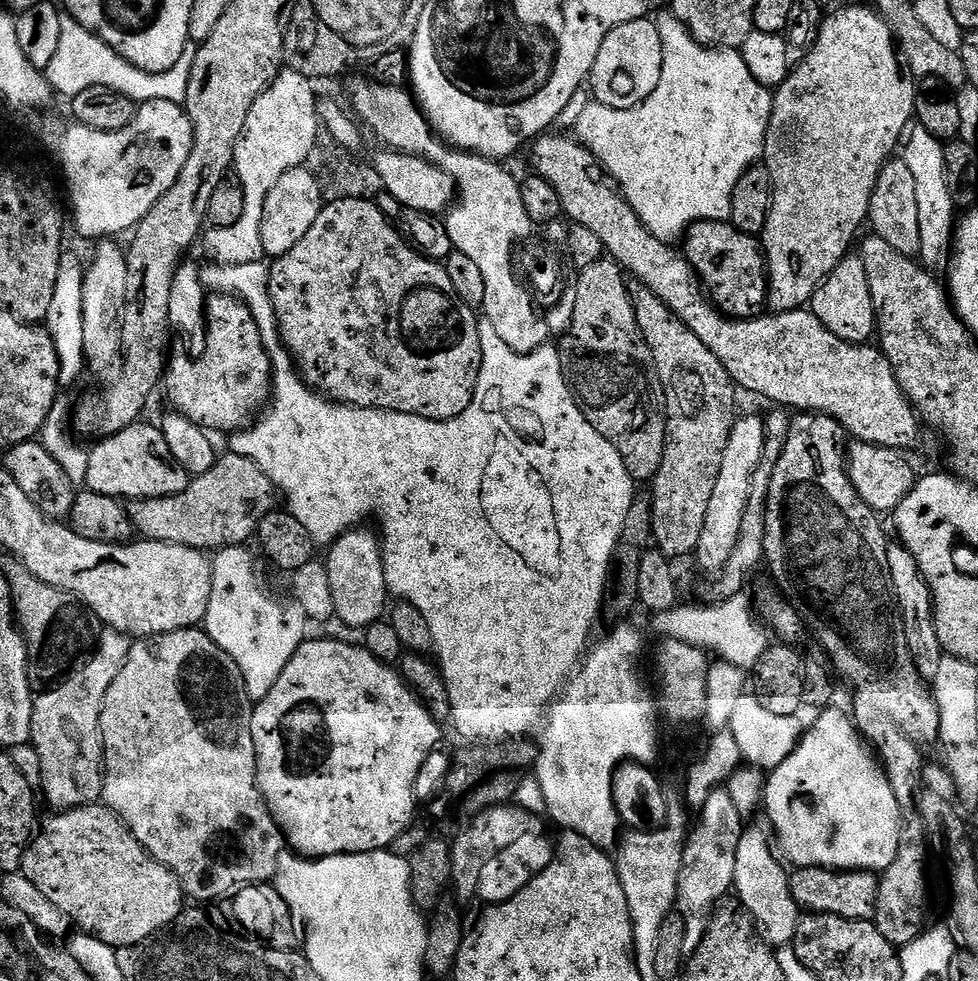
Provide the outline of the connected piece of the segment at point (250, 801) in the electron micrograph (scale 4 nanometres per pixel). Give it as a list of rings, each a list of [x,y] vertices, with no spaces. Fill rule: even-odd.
[[[199,627],[183,628],[177,632],[163,632],[160,636],[149,636],[140,638],[135,641],[128,649],[128,657],[122,666],[122,670],[118,670],[118,678],[114,678],[114,686],[110,686],[110,690],[106,690],[106,698],[102,702],[102,714],[100,715],[100,733],[104,739],[104,795],[103,803],[116,816],[120,817],[121,822],[129,828],[134,837],[145,850],[156,859],[159,864],[165,864],[180,879],[180,885],[184,888],[185,897],[189,901],[192,900],[220,900],[231,897],[233,893],[242,888],[251,888],[257,884],[268,884],[275,881],[276,871],[278,870],[278,858],[286,850],[286,841],[280,827],[276,825],[276,819],[272,816],[272,812],[268,809],[268,803],[264,800],[262,790],[258,786],[258,774],[256,773],[256,751],[254,750],[254,734],[252,733],[252,709],[254,702],[248,697],[246,690],[246,682],[242,678],[242,670],[238,666],[238,662],[234,662],[234,658],[230,658],[230,654],[226,654],[226,650],[222,650],[216,643],[208,637],[207,632]]]

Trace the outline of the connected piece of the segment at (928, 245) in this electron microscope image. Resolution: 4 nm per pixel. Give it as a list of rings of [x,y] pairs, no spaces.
[[[913,125],[902,146],[900,158],[906,162],[910,174],[913,175],[917,196],[919,226],[919,261],[925,267],[935,268],[942,258],[947,257],[954,240],[956,225],[956,207],[944,175],[944,144],[932,136],[928,130]]]

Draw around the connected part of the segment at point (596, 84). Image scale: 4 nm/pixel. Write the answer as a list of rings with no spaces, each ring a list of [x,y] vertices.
[[[645,18],[626,22],[610,34],[602,42],[598,50],[598,58],[594,58],[594,66],[590,77],[590,88],[599,103],[626,110],[642,103],[658,86],[658,78],[662,78],[662,38],[658,38],[658,30],[651,19]]]

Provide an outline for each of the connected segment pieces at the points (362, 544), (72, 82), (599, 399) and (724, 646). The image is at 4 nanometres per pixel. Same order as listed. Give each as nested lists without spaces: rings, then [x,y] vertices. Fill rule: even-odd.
[[[357,526],[349,532],[343,532],[336,543],[327,549],[328,557],[323,563],[330,574],[335,619],[341,620],[348,628],[365,630],[371,627],[385,615],[389,607],[390,593],[386,586],[384,551],[380,548],[380,541],[381,537],[377,533],[375,536],[368,526]]]
[[[75,18],[62,19],[62,35],[58,41],[58,51],[54,54],[54,62],[46,70],[48,83],[57,93],[65,98],[82,94],[82,90],[90,90],[90,86],[106,86],[118,94],[137,102],[146,100],[165,100],[183,105],[186,98],[186,86],[190,82],[190,70],[194,66],[197,45],[188,43],[182,50],[182,58],[174,62],[174,66],[165,72],[147,72],[122,58],[102,38],[98,38],[89,28],[84,27]]]
[[[601,258],[590,266],[579,269],[580,277],[574,289],[574,318],[567,332],[559,337],[560,361],[564,379],[580,405],[582,414],[622,454],[626,470],[633,481],[651,482],[658,474],[664,457],[664,439],[668,433],[668,418],[664,402],[664,388],[652,361],[652,352],[642,338],[642,330],[636,321],[632,295],[628,293],[626,273],[615,260]]]
[[[740,593],[734,598],[705,604],[706,606],[683,606],[658,611],[649,615],[650,628],[662,638],[684,641],[702,648],[709,653],[716,653],[725,663],[750,670],[757,664],[768,647],[765,629],[755,622],[754,614],[747,593]]]

